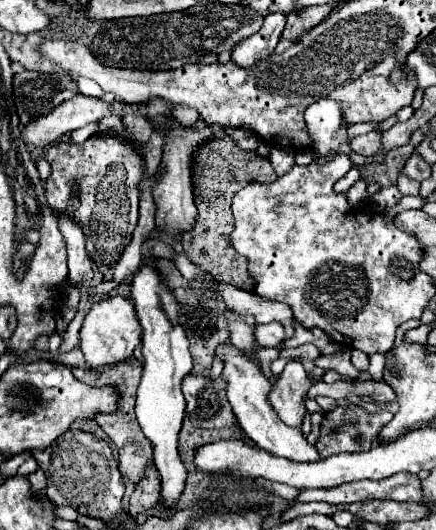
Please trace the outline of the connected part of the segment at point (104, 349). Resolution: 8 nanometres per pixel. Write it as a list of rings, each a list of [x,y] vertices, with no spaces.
[[[112,295],[96,303],[88,311],[88,315],[84,317],[84,325],[80,329],[78,345],[80,345],[80,351],[84,353],[88,367],[100,367],[100,365],[114,365],[130,359],[134,347],[140,343],[142,343],[142,327],[138,323],[132,301],[122,295]]]

